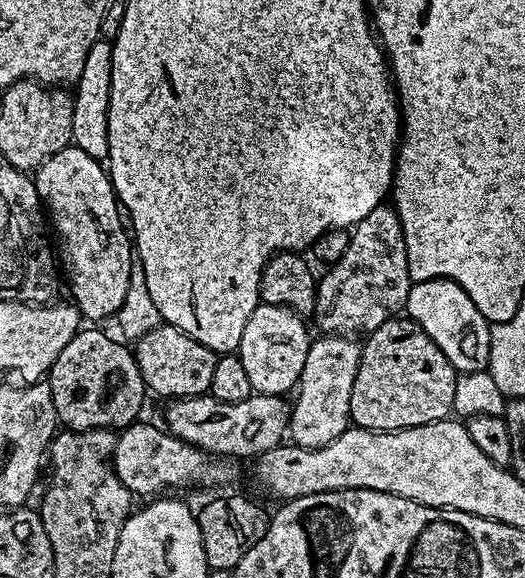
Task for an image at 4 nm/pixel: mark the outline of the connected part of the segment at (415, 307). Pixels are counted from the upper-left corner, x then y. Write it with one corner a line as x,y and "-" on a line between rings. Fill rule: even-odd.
441,276
440,278
411,283
404,312
409,319
415,320
421,326
424,334
428,334
428,338
432,338
432,342
436,342
436,346
440,346
444,358
448,358
448,362
455,372
466,373
489,369
490,329
492,325
489,320
484,318
484,314
480,314
480,310
476,310
476,302
472,302
472,298
468,298
468,294
456,282

